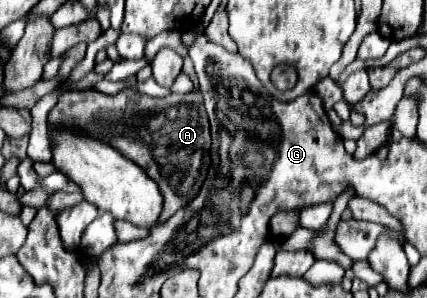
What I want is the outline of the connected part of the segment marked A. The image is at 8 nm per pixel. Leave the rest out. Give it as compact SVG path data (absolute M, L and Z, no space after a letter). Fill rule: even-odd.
M89 89L65 91L55 109L49 113L49 121L51 129L57 125L77 127L137 163L163 193L163 211L157 223L167 221L175 211L183 209L183 205L197 197L211 165L209 121L203 107L203 95L199 91L185 95L171 93L163 99L145 97L133 89L125 89L117 95L103 95ZM129 119L139 119L139 123Z

